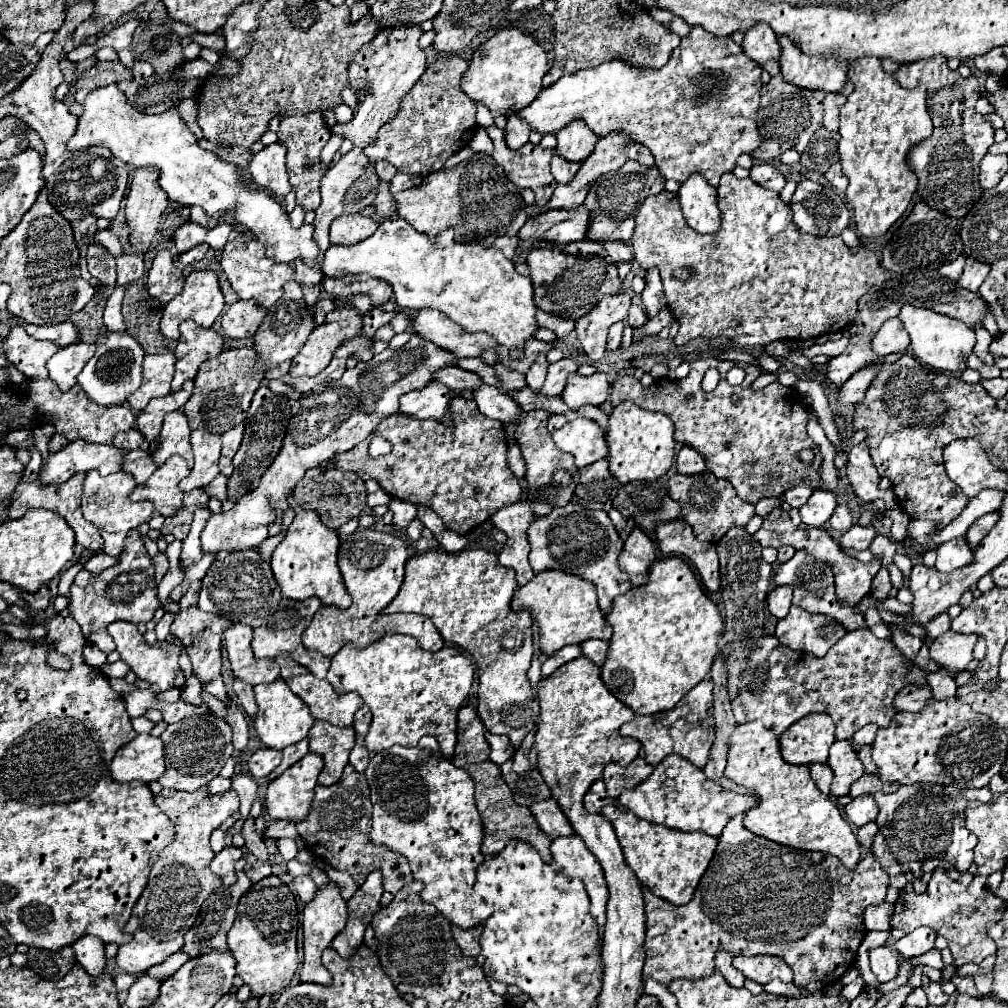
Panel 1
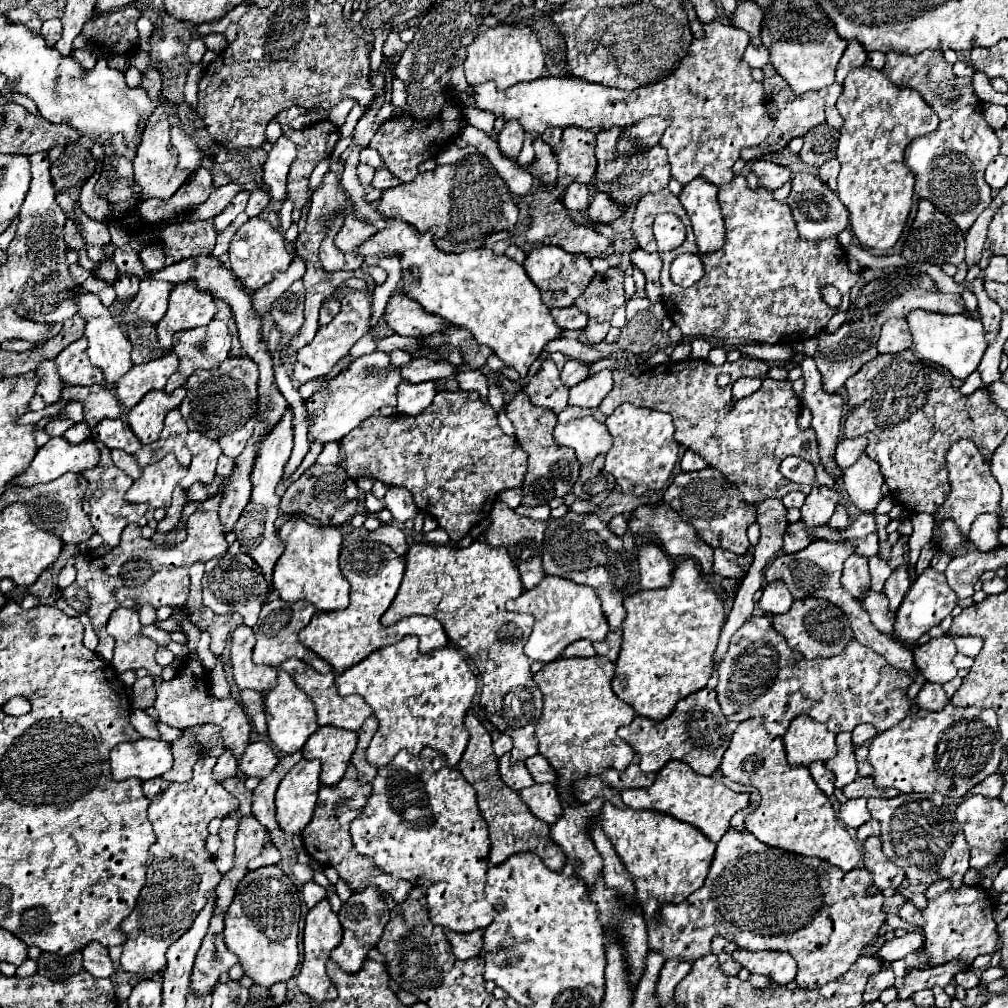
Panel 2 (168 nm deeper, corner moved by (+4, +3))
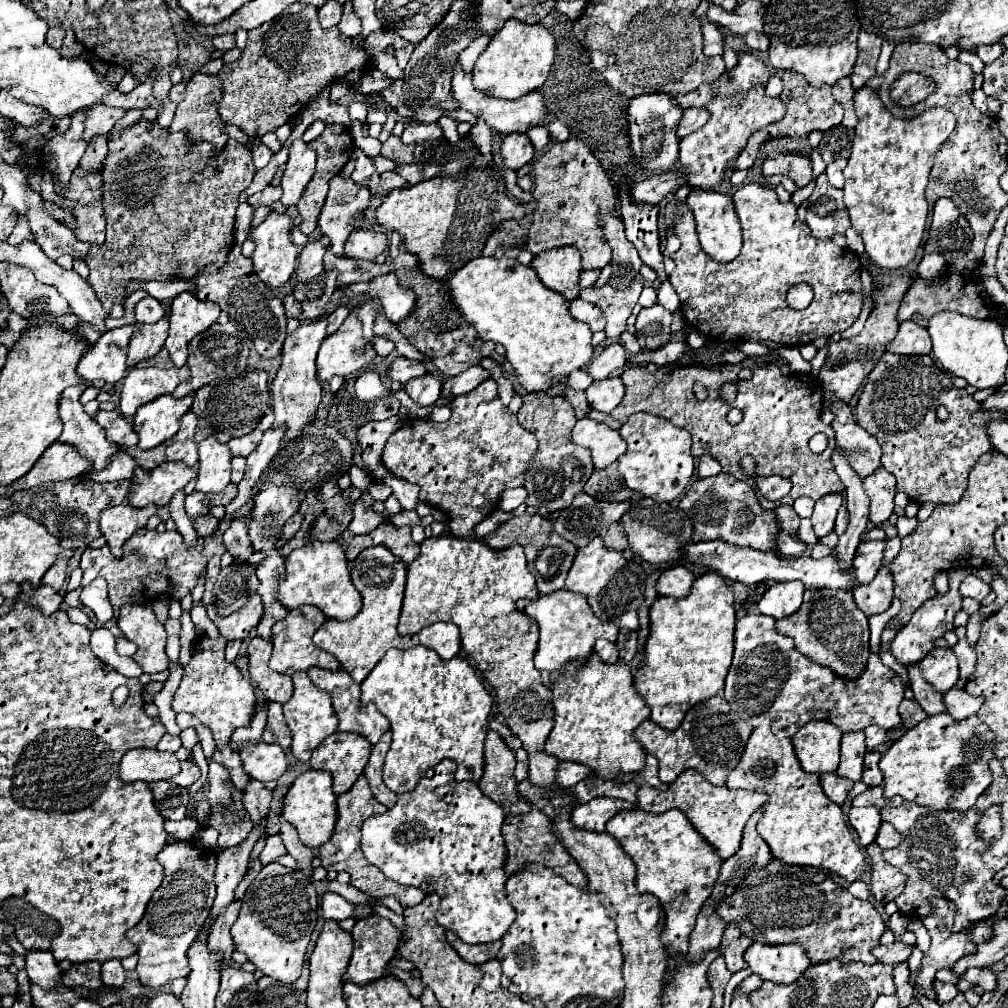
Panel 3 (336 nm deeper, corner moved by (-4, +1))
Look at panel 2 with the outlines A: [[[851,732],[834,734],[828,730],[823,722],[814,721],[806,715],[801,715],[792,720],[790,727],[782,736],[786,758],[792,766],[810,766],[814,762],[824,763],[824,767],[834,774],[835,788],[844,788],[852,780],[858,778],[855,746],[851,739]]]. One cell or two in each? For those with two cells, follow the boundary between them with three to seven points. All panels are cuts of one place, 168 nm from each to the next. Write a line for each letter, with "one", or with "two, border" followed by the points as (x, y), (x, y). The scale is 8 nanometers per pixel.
A: two, border (836, 734), (834, 738), (836, 752), (825, 763)

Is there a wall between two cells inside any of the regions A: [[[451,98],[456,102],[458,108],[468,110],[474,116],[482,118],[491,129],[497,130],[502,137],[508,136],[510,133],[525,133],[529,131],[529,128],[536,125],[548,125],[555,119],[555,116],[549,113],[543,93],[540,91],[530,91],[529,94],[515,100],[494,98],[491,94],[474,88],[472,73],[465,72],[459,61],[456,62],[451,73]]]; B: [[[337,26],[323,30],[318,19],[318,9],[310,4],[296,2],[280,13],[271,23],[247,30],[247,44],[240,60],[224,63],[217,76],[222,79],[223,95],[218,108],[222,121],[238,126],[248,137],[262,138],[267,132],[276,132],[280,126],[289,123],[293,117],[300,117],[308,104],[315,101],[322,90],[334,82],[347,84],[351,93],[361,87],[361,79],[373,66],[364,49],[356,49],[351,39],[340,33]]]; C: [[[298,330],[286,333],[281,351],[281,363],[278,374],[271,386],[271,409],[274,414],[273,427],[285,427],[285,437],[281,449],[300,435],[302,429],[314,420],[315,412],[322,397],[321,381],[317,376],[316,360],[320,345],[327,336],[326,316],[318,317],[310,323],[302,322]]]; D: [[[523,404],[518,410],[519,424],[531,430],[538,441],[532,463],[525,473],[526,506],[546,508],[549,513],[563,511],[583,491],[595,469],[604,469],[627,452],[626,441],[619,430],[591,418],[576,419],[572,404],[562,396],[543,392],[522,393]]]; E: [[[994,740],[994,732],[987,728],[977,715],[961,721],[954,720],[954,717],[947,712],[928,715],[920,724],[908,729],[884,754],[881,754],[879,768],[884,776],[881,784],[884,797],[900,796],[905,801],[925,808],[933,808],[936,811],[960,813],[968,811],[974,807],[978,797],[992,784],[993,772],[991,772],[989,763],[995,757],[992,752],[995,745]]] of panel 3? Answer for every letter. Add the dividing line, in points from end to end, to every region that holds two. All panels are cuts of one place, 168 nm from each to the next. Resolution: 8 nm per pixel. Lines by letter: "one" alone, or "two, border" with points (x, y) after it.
A: one
B: one
C: one
D: two, border (577, 419), (571, 429), (570, 437), (576, 444), (587, 449), (595, 468)
E: one

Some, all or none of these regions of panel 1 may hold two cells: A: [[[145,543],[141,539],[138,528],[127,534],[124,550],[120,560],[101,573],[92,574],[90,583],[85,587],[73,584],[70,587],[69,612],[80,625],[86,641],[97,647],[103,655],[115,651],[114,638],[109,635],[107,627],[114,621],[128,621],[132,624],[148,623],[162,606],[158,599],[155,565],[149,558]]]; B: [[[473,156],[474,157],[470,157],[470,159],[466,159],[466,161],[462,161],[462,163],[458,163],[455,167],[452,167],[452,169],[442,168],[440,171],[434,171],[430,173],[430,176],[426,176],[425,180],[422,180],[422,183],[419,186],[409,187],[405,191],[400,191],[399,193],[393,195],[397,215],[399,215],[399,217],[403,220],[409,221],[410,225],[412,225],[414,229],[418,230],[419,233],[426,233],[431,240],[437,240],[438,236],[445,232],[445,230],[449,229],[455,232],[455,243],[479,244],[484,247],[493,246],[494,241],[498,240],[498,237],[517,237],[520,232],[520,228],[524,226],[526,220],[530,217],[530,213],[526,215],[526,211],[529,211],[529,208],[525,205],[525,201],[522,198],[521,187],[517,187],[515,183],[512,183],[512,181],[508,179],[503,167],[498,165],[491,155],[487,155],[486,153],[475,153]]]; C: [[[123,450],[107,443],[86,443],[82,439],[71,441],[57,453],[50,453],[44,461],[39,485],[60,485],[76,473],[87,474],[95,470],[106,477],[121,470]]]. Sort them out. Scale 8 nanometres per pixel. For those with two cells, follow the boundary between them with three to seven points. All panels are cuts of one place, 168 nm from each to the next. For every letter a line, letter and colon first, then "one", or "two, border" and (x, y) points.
A: one
B: one
C: one

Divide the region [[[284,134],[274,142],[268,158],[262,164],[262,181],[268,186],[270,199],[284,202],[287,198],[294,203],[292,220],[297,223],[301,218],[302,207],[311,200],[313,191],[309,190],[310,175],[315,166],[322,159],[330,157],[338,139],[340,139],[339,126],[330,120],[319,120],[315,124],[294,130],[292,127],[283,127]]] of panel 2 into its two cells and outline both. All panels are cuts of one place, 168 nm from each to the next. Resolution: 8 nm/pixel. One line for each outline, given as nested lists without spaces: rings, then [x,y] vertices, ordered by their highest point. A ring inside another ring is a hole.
[[[319,120],[315,124],[304,127],[302,130],[294,130],[292,127],[283,127],[283,136],[294,142],[297,146],[297,157],[290,166],[289,174],[287,175],[287,198],[294,203],[292,220],[297,223],[301,218],[302,207],[308,204],[311,200],[313,191],[309,190],[310,175],[314,171],[315,166],[322,159],[330,157],[332,148],[334,148],[338,139],[340,139],[339,126],[336,126],[330,120]]]
[[[282,135],[267,153],[268,158],[262,164],[261,179],[270,190],[270,199],[283,203],[287,200],[287,175],[297,157],[297,146]]]

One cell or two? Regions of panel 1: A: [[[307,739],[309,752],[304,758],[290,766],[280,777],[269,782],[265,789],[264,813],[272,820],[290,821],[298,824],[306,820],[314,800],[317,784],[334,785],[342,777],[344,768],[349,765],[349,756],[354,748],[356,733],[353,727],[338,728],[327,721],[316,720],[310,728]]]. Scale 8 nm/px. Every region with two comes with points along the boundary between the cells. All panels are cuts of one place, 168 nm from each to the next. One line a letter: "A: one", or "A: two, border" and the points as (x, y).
A: two, border (309, 752), (315, 753), (322, 760), (322, 768), (317, 776), (318, 783)

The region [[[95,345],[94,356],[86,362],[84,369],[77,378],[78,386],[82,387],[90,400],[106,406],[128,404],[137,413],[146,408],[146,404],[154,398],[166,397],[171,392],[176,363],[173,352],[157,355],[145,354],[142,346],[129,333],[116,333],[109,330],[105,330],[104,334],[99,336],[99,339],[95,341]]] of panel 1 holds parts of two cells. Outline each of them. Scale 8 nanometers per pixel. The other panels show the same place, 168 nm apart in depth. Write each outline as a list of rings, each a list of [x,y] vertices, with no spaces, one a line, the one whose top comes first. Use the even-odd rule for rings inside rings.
[[[105,330],[95,341],[94,356],[86,362],[77,378],[78,386],[86,392],[90,400],[99,405],[124,405],[128,396],[140,387],[143,379],[142,363],[145,352],[129,333]]]
[[[173,352],[148,355],[142,363],[143,379],[140,387],[128,396],[127,404],[137,413],[154,398],[166,397],[171,392],[176,357]]]

